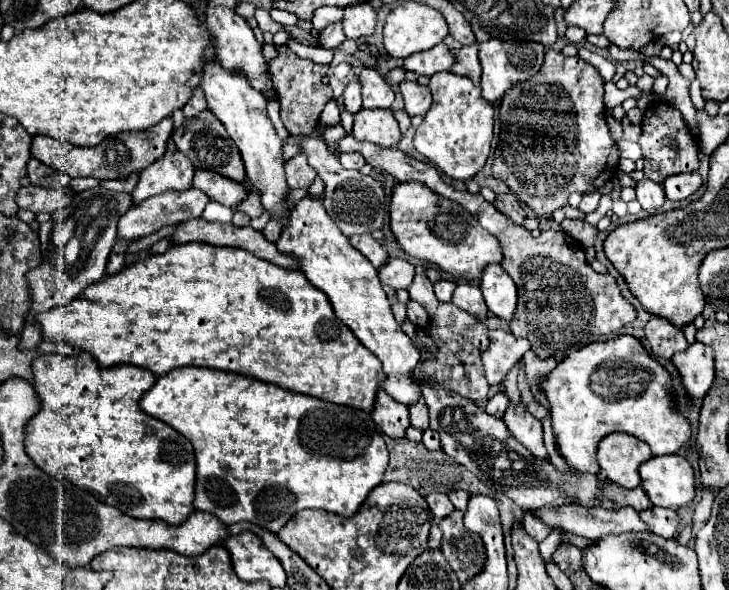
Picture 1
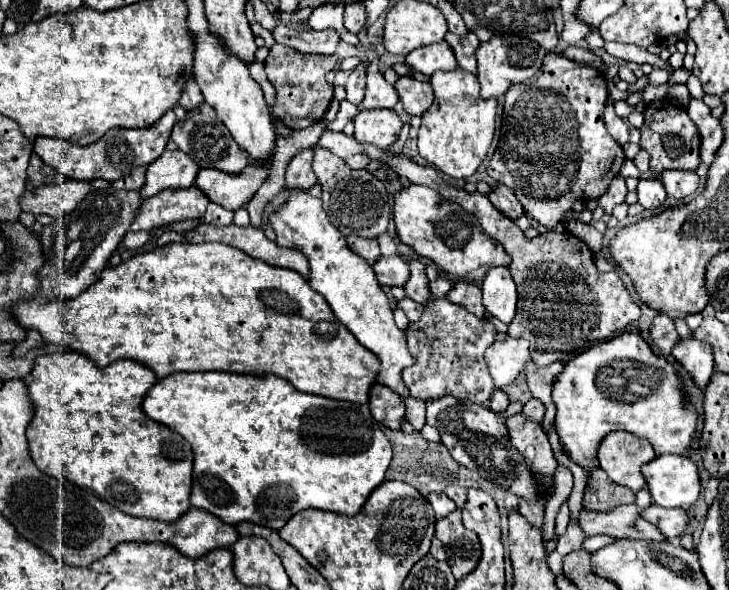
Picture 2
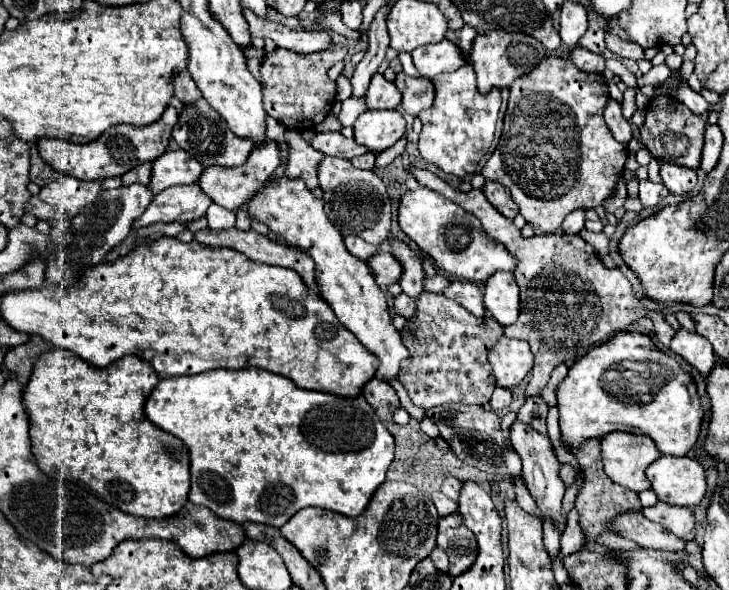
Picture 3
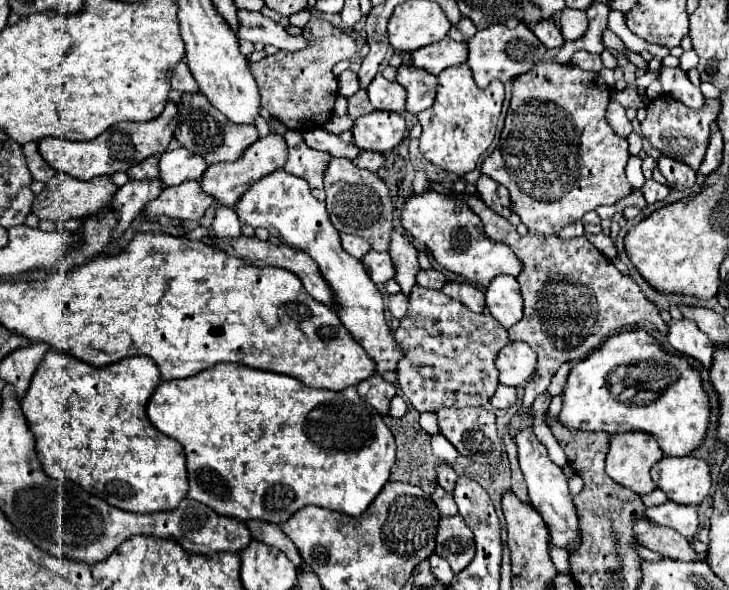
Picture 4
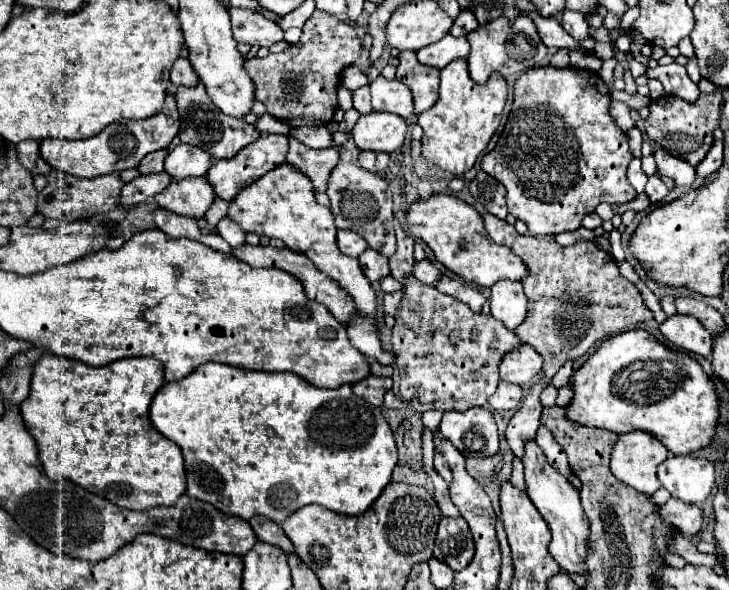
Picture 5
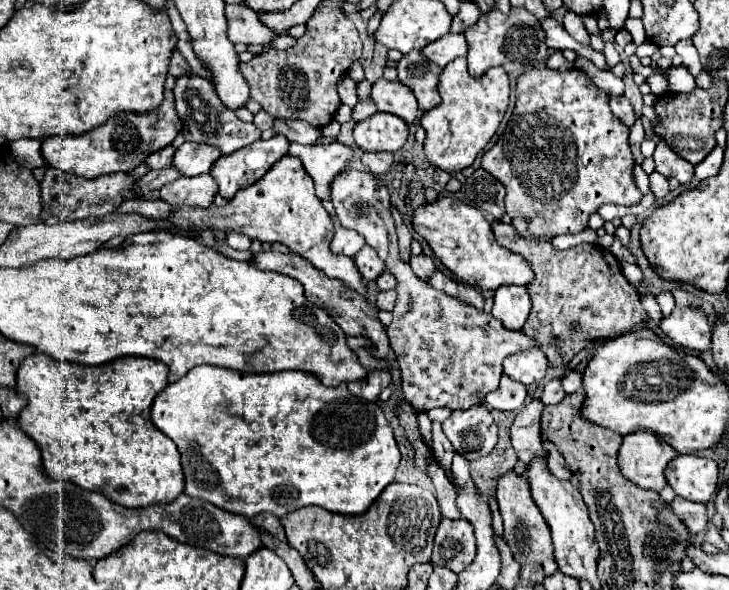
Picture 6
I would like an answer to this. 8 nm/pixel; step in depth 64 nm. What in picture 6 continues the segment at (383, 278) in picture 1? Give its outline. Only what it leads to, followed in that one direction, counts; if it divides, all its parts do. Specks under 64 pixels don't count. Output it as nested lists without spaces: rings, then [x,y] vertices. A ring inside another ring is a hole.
[[[364,246],[364,248],[356,254],[354,262],[356,262],[360,274],[364,276],[364,280],[368,280],[368,282],[376,280],[376,278],[386,270],[384,264],[382,264],[382,260],[380,260],[378,254],[374,252],[374,248],[370,248],[370,246]]]

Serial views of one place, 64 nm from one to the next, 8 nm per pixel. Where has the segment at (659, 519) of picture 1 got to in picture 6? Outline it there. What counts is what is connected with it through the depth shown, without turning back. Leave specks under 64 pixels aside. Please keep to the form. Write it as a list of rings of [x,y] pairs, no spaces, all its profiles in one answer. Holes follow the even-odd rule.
[[[674,498],[670,502],[672,512],[686,524],[690,534],[698,534],[702,530],[706,530],[708,526],[708,516],[706,516],[706,506],[704,504],[696,504],[690,500],[682,500],[682,498]]]

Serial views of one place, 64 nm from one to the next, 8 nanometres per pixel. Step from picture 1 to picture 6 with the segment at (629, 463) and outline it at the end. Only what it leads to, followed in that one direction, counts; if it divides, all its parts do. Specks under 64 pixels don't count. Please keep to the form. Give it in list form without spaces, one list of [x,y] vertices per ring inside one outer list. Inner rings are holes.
[[[652,432],[626,434],[618,450],[618,470],[638,488],[660,492],[666,486],[664,468],[676,456],[674,448]]]

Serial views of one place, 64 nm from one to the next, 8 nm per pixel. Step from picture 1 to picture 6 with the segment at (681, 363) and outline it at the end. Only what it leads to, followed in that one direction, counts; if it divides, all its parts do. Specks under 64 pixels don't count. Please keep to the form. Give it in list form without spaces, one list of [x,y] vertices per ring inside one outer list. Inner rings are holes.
[[[674,308],[674,312],[660,322],[660,328],[678,346],[698,352],[710,350],[712,326],[698,308]]]

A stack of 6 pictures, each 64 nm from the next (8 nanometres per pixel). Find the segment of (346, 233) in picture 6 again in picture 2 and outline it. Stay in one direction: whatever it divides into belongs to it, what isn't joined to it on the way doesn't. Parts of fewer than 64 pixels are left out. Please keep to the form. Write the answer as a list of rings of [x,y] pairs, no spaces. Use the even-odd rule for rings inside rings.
[[[348,236],[348,246],[368,262],[376,262],[380,258],[380,248],[378,248],[376,240],[366,240],[360,236]]]

